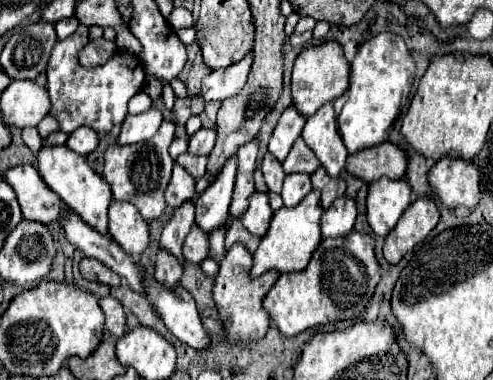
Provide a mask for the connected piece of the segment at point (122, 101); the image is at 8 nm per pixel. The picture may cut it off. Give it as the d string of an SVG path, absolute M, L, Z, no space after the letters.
M80 24L72 36L56 42L48 60L48 92L52 100L50 114L60 122L60 130L66 134L74 132L80 126L88 126L98 134L108 132L112 126L124 120L124 116L128 114L128 100L136 92L140 92L146 82L146 72L138 56L130 56L124 50L114 52L114 56L98 68L80 66L78 52L86 46L86 40L88 28Z

